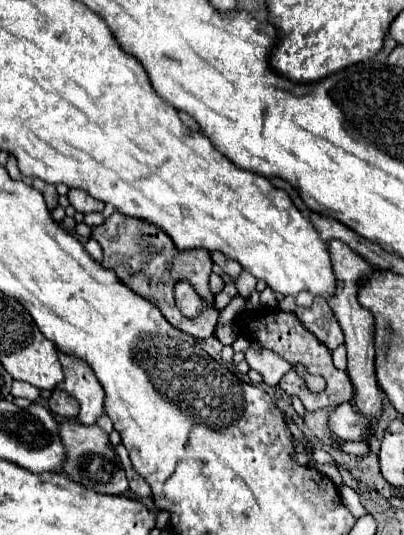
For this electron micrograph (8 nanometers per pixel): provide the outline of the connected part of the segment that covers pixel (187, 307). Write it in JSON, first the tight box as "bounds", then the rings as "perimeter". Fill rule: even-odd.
{"bounds":[175,282,207,316],"perimeter":[[[179,282],[175,286],[175,300],[177,300],[179,310],[185,316],[197,316],[197,314],[201,314],[207,308],[205,302],[195,294],[191,284],[185,284],[185,282]]]}

